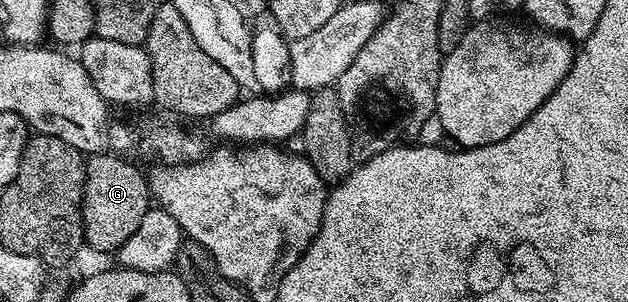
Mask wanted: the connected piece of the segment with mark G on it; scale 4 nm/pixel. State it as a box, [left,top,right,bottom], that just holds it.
[84,152,150,253]

